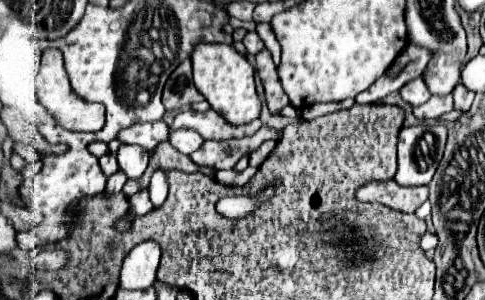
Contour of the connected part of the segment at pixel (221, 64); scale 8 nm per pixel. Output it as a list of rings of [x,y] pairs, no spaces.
[[[202,42],[192,52],[192,66],[198,92],[210,102],[212,110],[222,114],[228,122],[246,124],[260,116],[260,100],[254,88],[254,66],[234,46]]]

